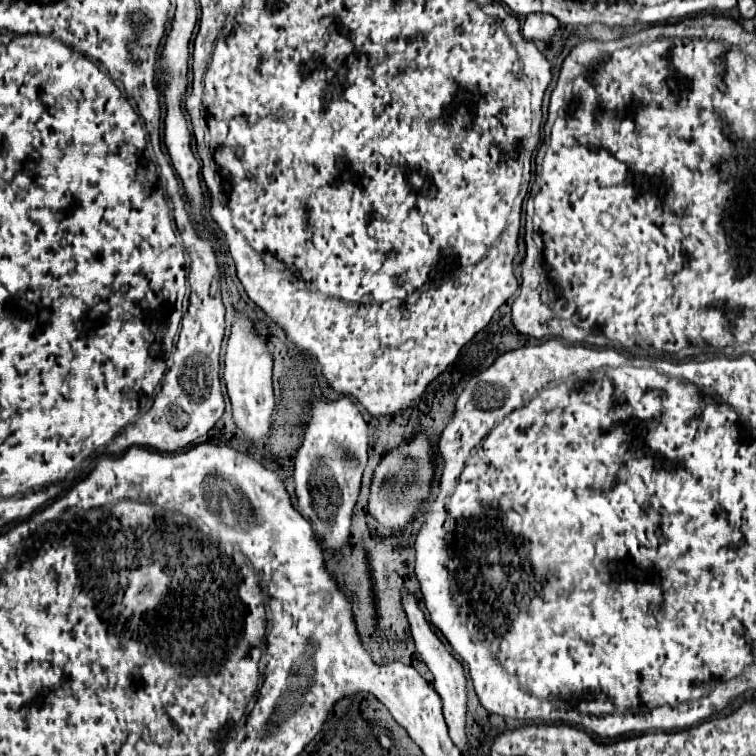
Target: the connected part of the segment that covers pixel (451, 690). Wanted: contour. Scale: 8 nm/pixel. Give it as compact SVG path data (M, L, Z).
M401 592L401 602L403 602L403 610L407 614L407 620L409 620L409 628L411 628L411 636L415 640L417 652L421 654L423 662L429 666L429 670L435 676L433 686L435 686L435 690L437 690L437 694L441 696L441 702L443 702L443 716L445 716L445 722L449 726L449 736L451 736L451 740L455 742L455 746L461 752L467 752L467 738L465 738L465 712L467 712L467 706L465 706L467 704L465 684L467 684L467 678L465 678L463 666L461 666L459 660L453 658L453 654L435 636L435 632L431 630L431 624L425 620L415 596L409 594L409 592Z

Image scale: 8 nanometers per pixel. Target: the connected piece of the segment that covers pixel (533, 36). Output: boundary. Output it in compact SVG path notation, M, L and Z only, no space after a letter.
M529 14L523 24L523 36L527 40L549 40L557 30L559 22L551 14Z

